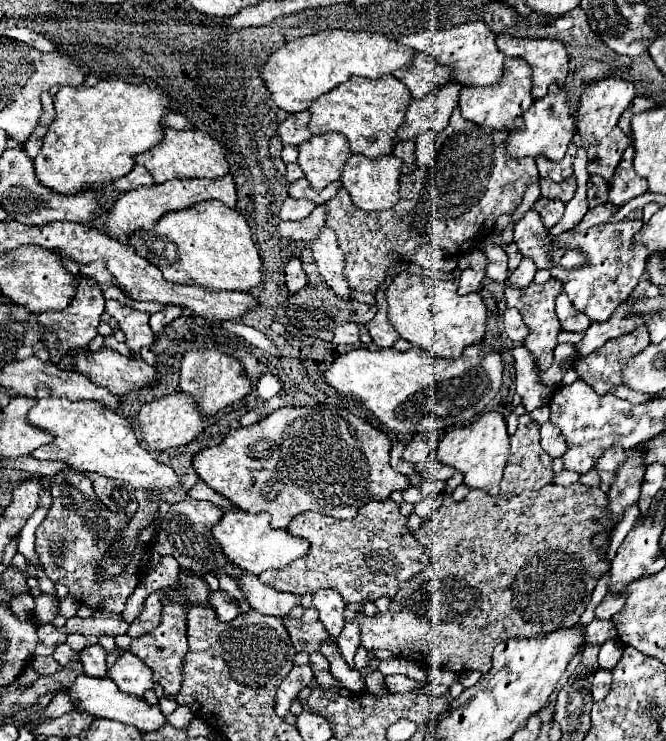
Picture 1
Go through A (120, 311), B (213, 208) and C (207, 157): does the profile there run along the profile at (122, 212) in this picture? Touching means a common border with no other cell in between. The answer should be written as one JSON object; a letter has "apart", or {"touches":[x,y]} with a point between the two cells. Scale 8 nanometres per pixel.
{"A":"apart","B":{"touches":[180,209]},"C":{"touches":[191,178]}}

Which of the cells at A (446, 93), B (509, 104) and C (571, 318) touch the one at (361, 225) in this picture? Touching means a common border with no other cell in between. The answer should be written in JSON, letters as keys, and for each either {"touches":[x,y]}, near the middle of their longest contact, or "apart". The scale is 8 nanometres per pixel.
{"A":{"touches":[437,131]},"B":{"touches":[479,124]},"C":"apart"}

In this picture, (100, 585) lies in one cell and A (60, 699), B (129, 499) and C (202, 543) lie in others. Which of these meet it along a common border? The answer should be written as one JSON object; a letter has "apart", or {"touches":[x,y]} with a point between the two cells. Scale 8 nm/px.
{"A":"apart","B":{"touches":[102,501]},"C":{"touches":[156,534]}}

